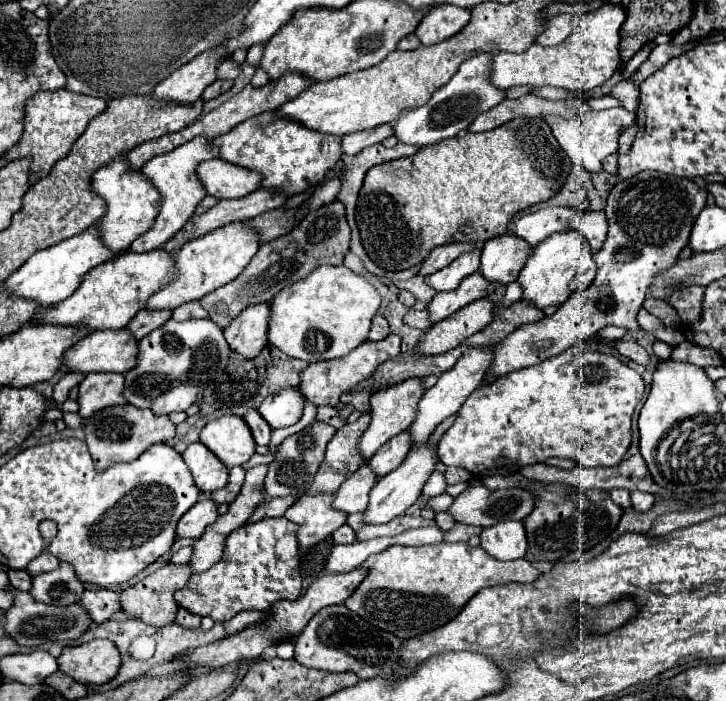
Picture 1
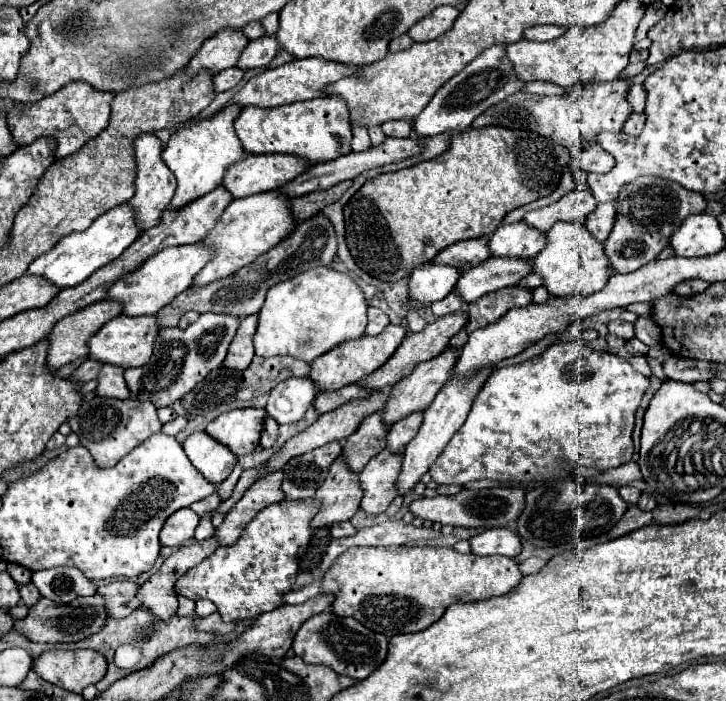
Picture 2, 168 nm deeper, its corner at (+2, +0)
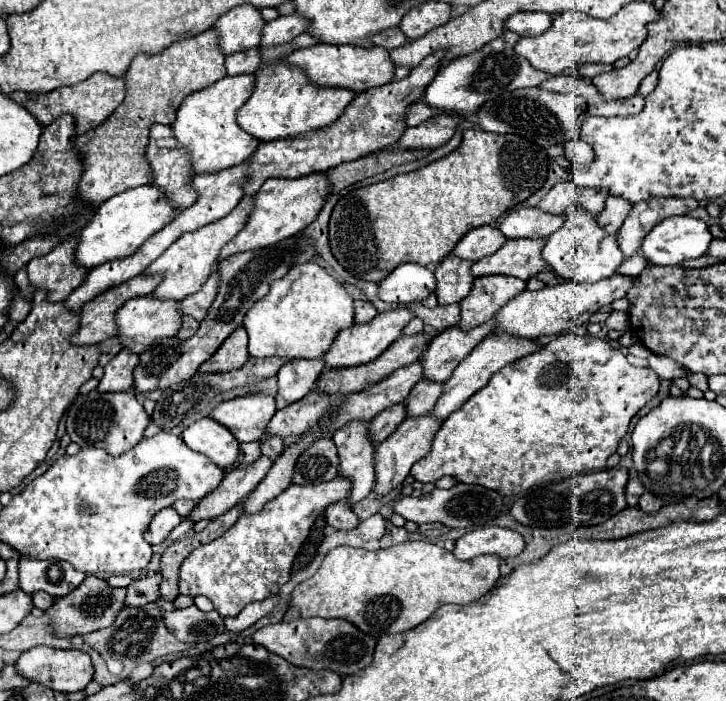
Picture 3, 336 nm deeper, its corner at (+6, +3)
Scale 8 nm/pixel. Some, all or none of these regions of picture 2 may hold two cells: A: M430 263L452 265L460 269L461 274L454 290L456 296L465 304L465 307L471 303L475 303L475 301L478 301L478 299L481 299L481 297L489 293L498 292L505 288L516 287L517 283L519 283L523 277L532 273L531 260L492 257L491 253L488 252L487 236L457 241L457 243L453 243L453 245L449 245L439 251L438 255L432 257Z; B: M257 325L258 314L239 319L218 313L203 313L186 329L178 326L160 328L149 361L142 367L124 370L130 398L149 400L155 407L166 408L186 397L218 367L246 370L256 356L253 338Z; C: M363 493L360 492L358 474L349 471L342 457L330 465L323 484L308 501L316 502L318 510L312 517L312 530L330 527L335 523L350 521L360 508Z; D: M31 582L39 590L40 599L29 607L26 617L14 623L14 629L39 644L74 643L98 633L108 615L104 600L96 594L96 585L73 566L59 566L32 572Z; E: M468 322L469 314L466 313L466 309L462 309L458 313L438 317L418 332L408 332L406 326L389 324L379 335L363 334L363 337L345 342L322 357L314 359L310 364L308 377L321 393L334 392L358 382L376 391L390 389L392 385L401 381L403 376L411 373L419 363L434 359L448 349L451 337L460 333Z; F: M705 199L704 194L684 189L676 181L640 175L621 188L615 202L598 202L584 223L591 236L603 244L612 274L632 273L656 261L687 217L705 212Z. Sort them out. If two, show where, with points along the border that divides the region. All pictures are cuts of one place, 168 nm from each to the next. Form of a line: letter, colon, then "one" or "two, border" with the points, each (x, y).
A: two, border (491, 256), (466, 268), (461, 273)
B: two, border (240, 319), (235, 334), (226, 350), (222, 361), (223, 365)
C: one
D: two, border (95, 594), (78, 596), (64, 604), (55, 603), (43, 596), (40, 597)
E: two, border (407, 331), (392, 355), (377, 370), (374, 370), (360, 382)
F: two, border (614, 202), (614, 222), (602, 243)

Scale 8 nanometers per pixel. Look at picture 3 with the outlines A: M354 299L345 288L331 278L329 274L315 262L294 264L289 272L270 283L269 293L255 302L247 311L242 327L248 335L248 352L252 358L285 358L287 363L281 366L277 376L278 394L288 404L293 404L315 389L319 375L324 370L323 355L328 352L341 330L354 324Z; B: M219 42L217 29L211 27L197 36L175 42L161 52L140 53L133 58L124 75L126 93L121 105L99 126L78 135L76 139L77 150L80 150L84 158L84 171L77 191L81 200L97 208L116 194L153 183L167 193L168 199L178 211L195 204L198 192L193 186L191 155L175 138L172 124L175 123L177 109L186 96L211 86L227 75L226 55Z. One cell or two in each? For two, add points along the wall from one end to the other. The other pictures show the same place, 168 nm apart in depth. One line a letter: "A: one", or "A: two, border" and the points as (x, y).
A: two, border (321, 357), (293, 357), (287, 361)
B: two, border (171, 125), (155, 123), (148, 133), (145, 157), (153, 170), (152, 182)

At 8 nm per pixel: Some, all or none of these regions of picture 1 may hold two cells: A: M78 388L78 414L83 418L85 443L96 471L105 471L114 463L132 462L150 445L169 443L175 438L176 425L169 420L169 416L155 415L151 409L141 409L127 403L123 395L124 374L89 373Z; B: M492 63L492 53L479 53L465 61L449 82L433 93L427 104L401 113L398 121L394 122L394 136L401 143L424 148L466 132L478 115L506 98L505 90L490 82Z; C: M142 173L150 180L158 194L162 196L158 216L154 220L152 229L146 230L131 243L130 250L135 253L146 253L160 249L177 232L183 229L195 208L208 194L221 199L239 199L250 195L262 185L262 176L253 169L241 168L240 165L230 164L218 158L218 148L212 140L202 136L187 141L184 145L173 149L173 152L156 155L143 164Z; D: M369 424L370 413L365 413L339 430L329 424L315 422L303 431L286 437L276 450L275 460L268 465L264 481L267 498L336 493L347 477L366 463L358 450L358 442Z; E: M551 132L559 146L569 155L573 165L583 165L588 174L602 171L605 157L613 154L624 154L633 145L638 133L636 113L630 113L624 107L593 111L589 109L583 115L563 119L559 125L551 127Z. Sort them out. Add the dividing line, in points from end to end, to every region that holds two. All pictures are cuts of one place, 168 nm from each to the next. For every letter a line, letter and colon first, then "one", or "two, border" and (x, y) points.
A: two, border (127, 403), (105, 406), (90, 416), (83, 418)
B: one
C: two, border (217, 158), (205, 160), (196, 168), (201, 184), (208, 193)
D: two, border (336, 430), (326, 445), (324, 457), (307, 492)
E: two, border (635, 122), (625, 128), (618, 136), (618, 153)

